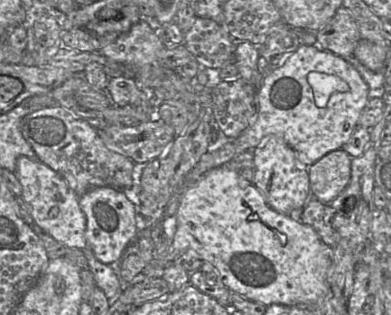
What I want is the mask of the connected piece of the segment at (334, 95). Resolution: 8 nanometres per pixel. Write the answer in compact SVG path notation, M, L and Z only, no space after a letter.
M301 44L282 66L268 73L257 93L254 122L238 137L214 152L206 152L187 174L181 186L193 184L208 171L220 167L237 154L252 151L268 135L281 138L307 168L349 141L369 97L369 87L353 65L319 44Z

